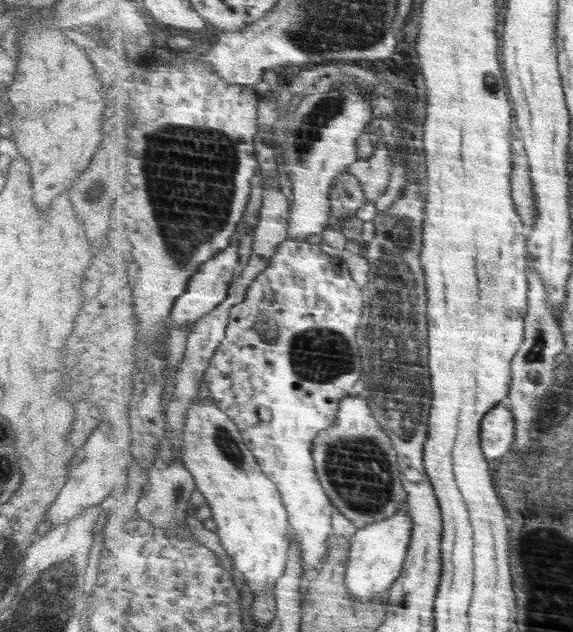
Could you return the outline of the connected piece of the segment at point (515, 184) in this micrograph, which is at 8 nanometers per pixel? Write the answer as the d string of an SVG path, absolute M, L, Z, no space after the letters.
M518 145L513 157L514 169L512 174L512 190L519 214L524 218L528 230L532 230L539 219L536 193L532 183L532 166L528 152L521 145Z

